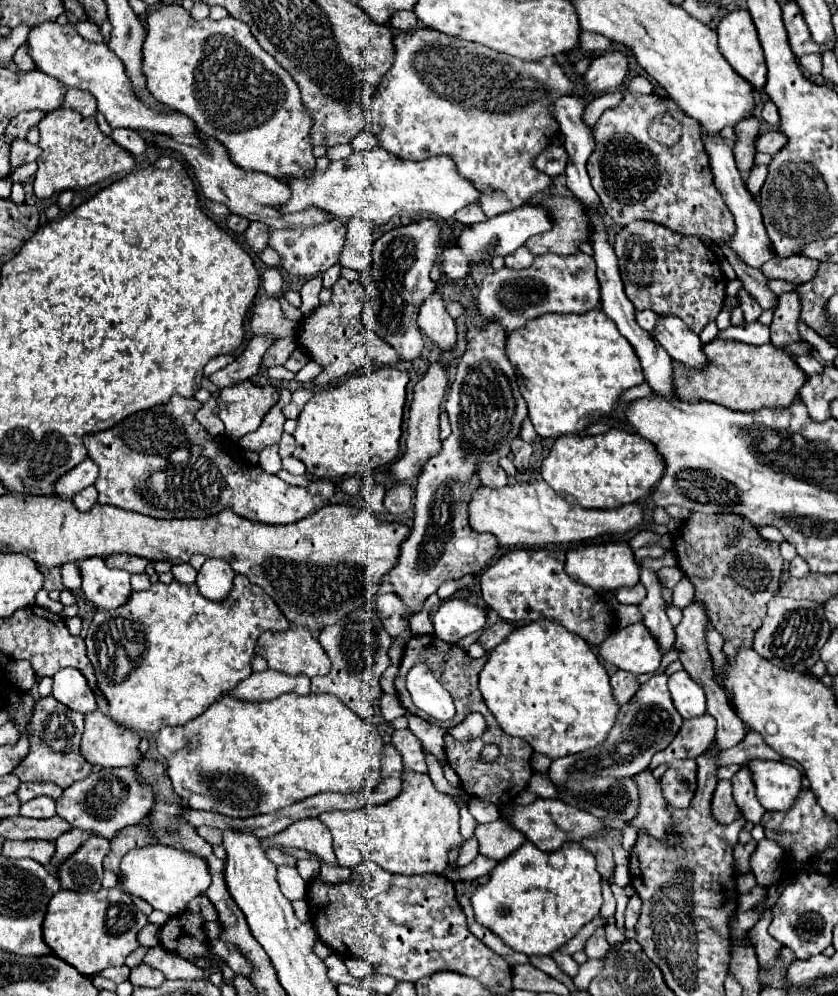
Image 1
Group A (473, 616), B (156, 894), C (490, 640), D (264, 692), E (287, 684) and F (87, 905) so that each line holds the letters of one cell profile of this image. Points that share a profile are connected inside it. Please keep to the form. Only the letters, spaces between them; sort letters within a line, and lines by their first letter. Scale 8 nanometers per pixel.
A
B
C
D E
F

